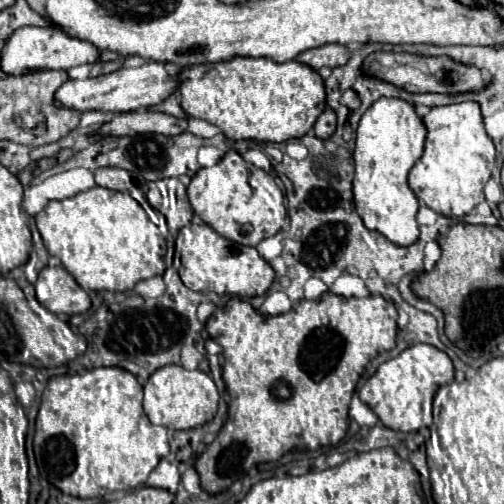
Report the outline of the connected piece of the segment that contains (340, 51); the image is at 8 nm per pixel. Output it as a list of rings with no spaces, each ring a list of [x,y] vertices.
[[[324,44],[296,56],[298,62],[310,66],[312,70],[320,70],[322,66],[328,66],[328,68],[344,66],[348,58],[350,58],[350,52],[344,44]]]

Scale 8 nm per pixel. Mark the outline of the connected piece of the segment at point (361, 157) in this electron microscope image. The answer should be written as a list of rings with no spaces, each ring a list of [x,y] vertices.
[[[400,98],[376,100],[364,112],[355,131],[355,176],[352,182],[354,206],[368,230],[380,232],[396,246],[410,246],[420,236],[416,224],[420,204],[410,190],[408,174],[424,152],[424,138],[426,128],[416,116],[414,106]]]

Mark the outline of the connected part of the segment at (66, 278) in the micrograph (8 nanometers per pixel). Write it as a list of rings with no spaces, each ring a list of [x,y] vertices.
[[[46,266],[34,284],[38,302],[54,314],[82,314],[90,308],[88,294],[62,266]]]

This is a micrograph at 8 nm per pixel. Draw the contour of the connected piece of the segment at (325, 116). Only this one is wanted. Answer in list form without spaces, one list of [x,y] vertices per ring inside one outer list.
[[[326,108],[326,110],[318,116],[318,120],[316,120],[316,124],[314,124],[314,132],[316,132],[318,138],[326,140],[326,138],[332,136],[334,128],[336,128],[336,114],[334,114],[332,108]]]

